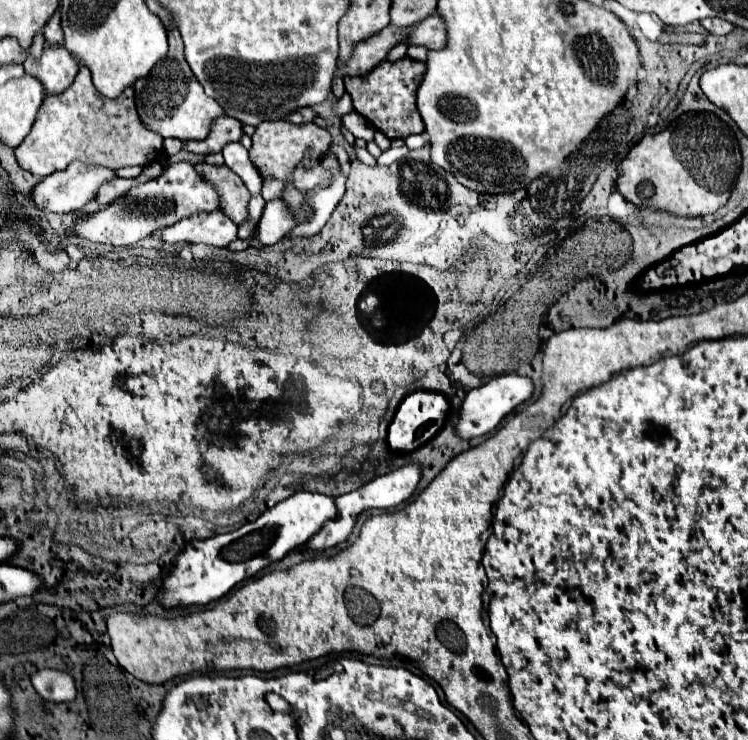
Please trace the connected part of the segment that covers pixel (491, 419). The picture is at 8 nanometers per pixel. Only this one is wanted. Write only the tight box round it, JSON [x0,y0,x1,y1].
[457,374,533,438]

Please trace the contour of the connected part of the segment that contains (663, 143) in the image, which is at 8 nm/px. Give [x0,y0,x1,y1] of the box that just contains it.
[617,128,731,216]

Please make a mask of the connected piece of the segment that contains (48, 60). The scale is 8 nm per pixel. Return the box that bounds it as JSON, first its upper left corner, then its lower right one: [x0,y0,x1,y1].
[23,46,79,94]

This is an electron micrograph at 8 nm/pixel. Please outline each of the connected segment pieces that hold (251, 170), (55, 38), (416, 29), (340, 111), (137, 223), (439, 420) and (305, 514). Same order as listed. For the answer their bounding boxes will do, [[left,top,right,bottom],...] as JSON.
[[221,142,263,194],[43,8,63,44],[405,14,447,50],[334,92,353,118],[75,162,219,246],[389,390,451,452],[163,492,337,606]]

